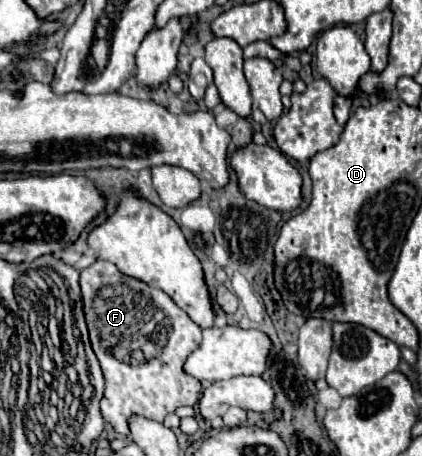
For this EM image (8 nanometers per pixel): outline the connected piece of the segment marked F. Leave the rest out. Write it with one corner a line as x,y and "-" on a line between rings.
96,260
84,268
80,272
80,286
90,342
106,378
100,410
112,430
128,436
128,420
132,416
164,422
176,408
196,406
202,394
202,382
186,374
184,362
190,350
200,346
202,330
188,314
166,292
122,274
106,260

